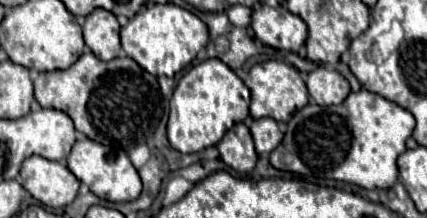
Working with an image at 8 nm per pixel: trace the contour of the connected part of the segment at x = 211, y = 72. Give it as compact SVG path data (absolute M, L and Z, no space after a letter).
M206 59L194 65L178 81L178 87L170 99L170 117L167 122L170 145L180 153L198 153L216 145L230 127L242 123L248 117L249 102L250 90L220 59Z

